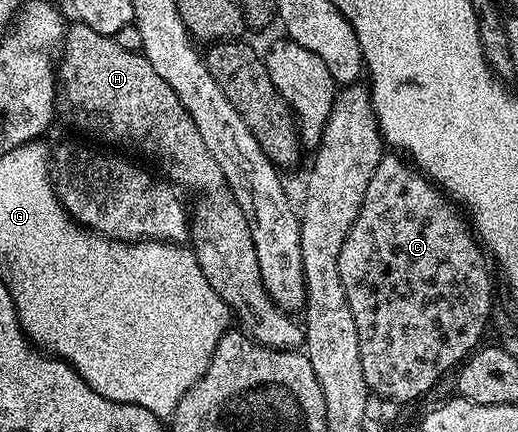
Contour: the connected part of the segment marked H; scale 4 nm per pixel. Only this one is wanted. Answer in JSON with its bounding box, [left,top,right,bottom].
[57,22,303,351]

